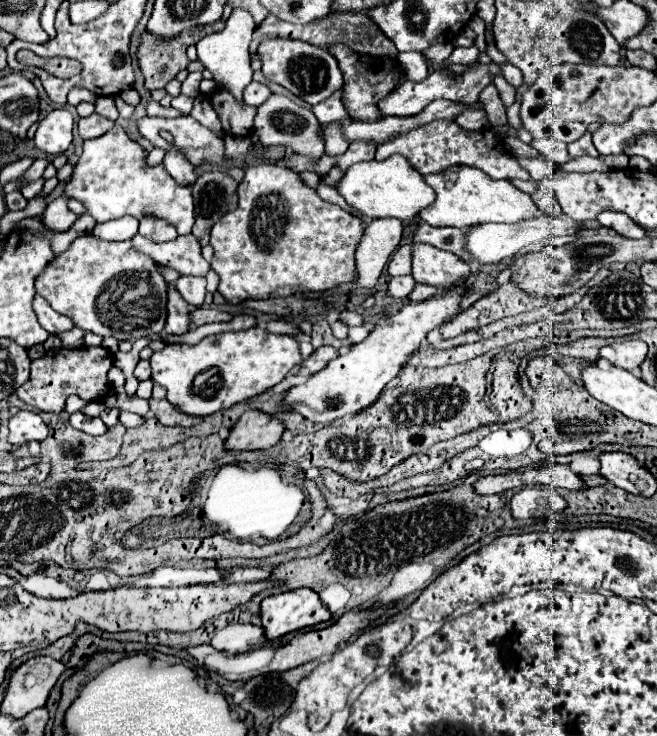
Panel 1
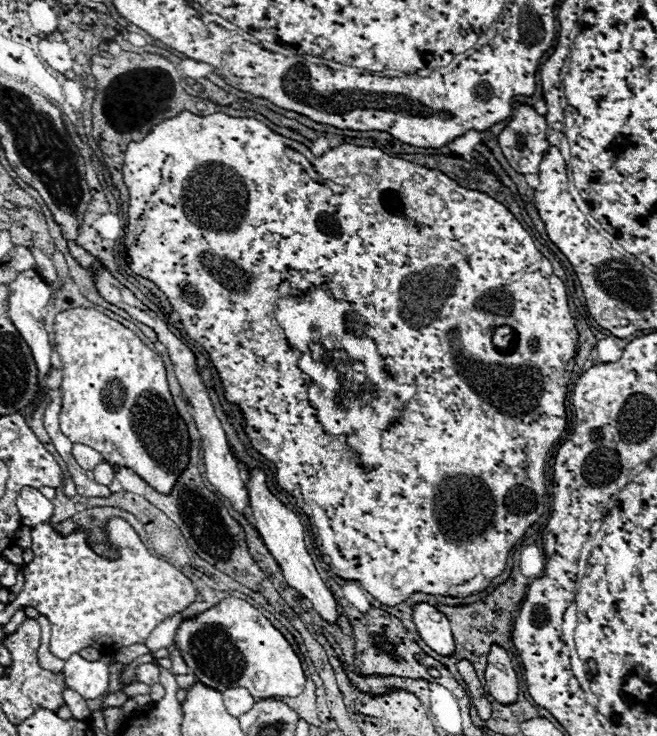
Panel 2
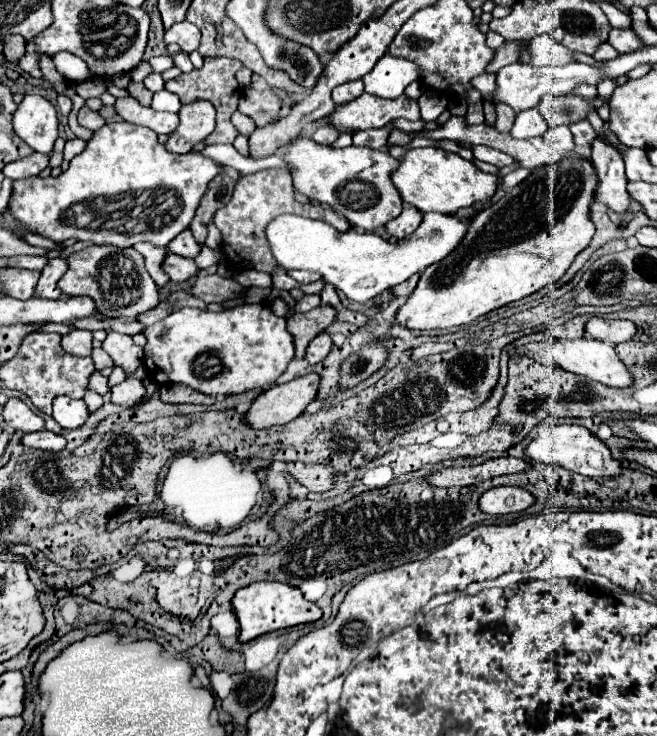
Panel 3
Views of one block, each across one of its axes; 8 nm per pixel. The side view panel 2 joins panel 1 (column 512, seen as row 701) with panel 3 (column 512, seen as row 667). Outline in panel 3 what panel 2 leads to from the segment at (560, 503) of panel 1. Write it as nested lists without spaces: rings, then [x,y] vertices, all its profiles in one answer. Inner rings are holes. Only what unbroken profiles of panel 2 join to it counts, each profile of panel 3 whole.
[[[498,486],[484,492],[478,500],[478,506],[486,514],[510,514],[526,510],[530,504],[534,504],[534,496],[522,488],[516,486]]]

